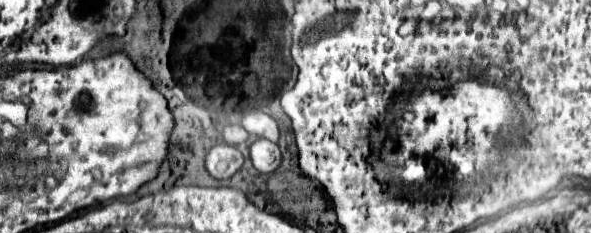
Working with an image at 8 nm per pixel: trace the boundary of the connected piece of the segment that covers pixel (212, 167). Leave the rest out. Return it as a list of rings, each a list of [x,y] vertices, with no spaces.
[[[215,145],[205,159],[205,167],[215,179],[231,179],[241,169],[241,165],[243,155],[231,145]]]

